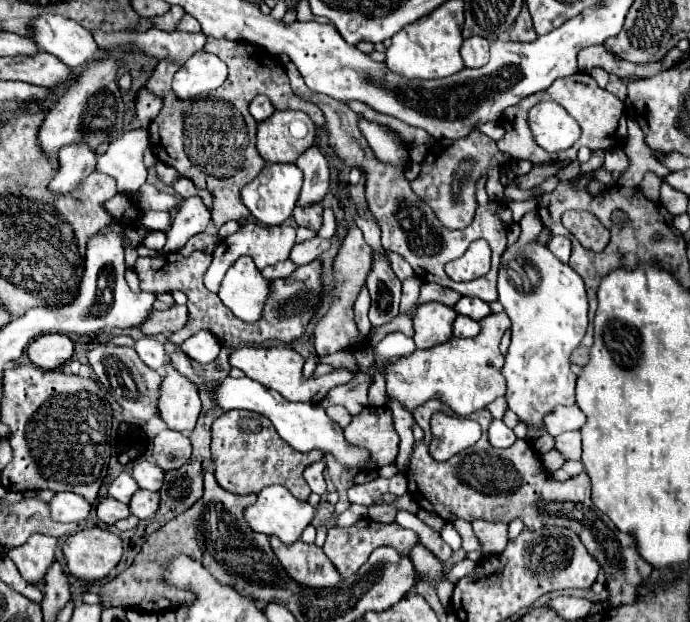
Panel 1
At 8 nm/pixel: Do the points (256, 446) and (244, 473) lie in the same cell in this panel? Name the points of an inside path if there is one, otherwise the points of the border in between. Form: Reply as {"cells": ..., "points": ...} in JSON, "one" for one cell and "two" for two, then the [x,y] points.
{"cells":"one","points":[[250,463]]}

